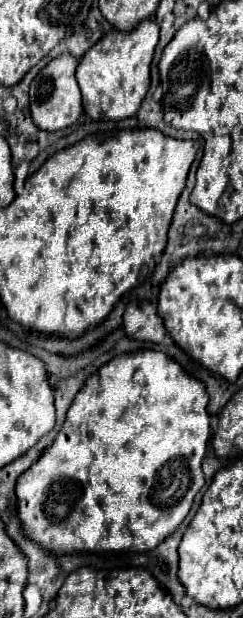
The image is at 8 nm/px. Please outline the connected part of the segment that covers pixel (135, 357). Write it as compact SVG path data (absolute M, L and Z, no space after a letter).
M144 349L144 351L124 353L124 355L118 355L116 359L112 359L110 363L106 363L104 367L100 367L78 391L54 443L18 479L18 485L16 485L18 505L16 505L16 509L18 509L18 517L22 521L24 535L30 541L40 543L40 547L52 555L72 553L73 551L96 552L101 549L102 551L150 551L152 547L162 543L186 519L186 515L190 513L194 495L204 485L202 459L206 455L206 445L208 445L208 437L210 437L210 419L208 419L206 405L208 405L208 393L206 393L204 383L190 377L174 359L170 359L162 351Z

